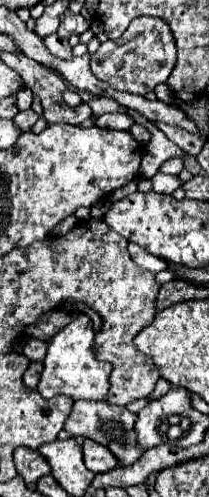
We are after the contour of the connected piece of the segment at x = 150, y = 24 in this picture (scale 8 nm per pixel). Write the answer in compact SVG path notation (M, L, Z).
M140 16L132 20L126 31L117 41L107 40L102 43L94 56L90 58L92 74L114 86L116 90L146 96L154 88L168 80L176 62L176 44L170 28L160 18Z

